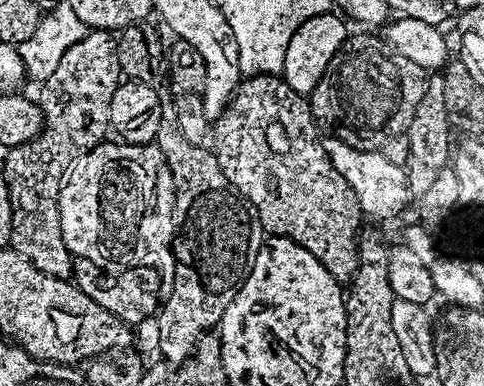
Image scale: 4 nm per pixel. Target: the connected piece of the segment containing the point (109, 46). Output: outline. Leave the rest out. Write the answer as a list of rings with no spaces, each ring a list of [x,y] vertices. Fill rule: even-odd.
[[[91,29],[65,55],[61,63],[41,82],[37,102],[43,110],[43,141],[61,141],[61,155],[84,157],[108,136],[109,103],[113,103],[113,91],[117,91],[121,80],[119,48],[110,32]]]

